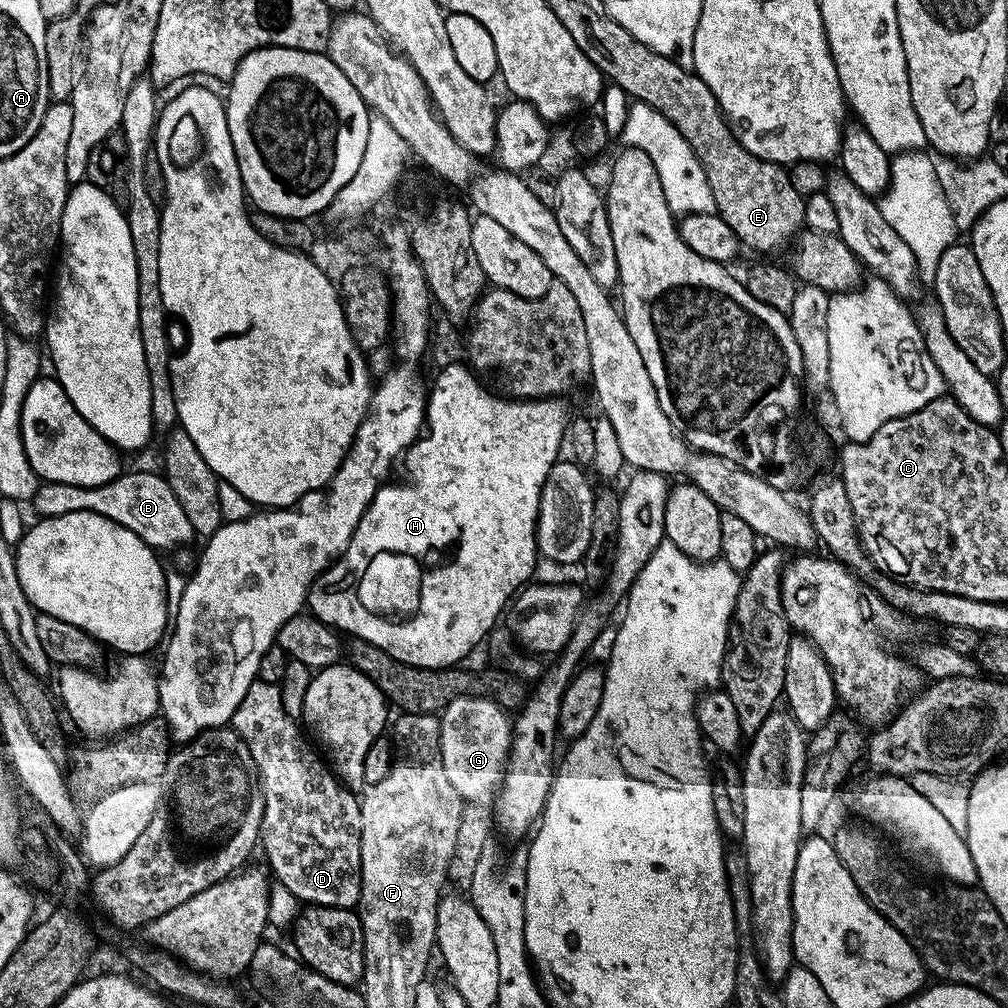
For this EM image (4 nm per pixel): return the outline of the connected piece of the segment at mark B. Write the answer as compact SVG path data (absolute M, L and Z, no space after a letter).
M128 472L106 482L97 488L83 488L69 484L41 483L39 490L32 495L31 507L36 507L36 516L61 516L67 512L93 512L110 518L110 522L118 522L118 526L126 526L138 534L154 550L160 548L179 549L191 545L194 533L190 526L190 518L182 510L178 498L174 498L174 490L170 490L168 481L163 475L152 472Z

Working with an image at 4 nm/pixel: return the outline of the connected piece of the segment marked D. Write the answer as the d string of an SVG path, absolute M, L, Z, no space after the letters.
M257 678L250 690L246 690L246 698L238 702L230 726L246 742L260 776L264 813L258 844L261 849L264 847L264 856L272 867L271 875L276 875L278 883L305 905L355 909L360 903L359 799L340 783L325 761L324 764L320 761L321 753L308 745L307 738L300 733L301 725L284 708L279 684Z

